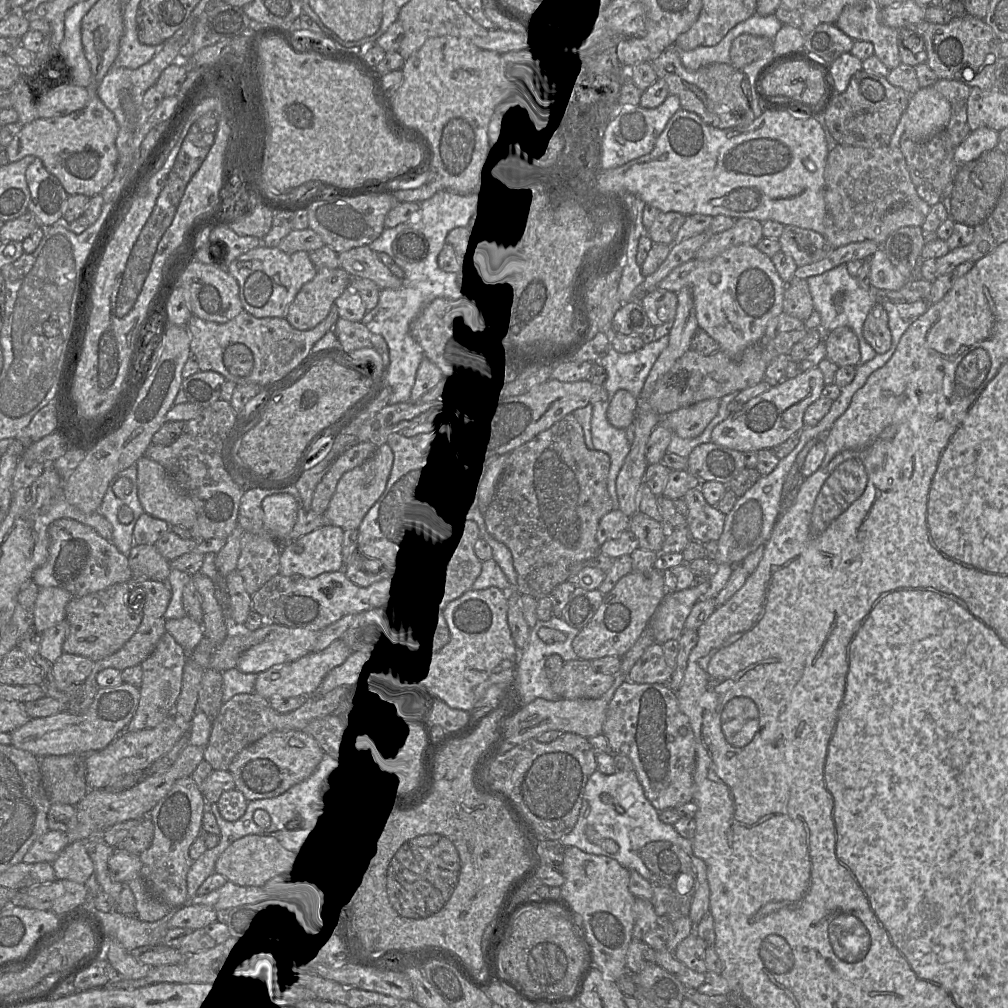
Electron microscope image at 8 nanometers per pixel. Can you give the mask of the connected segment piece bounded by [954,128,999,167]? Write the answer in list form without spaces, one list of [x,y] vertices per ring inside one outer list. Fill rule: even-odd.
[[[989,128],[971,131],[967,138],[957,147],[954,160],[961,166],[979,158],[984,152],[997,147],[999,132]]]

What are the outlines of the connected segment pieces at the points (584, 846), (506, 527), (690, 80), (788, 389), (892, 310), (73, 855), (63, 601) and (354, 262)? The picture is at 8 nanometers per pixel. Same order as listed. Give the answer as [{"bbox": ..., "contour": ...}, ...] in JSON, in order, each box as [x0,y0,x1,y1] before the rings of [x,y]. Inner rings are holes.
[{"bbox":[560,769,693,880],"contour":[[[597,769],[588,779],[585,789],[582,806],[579,812],[578,820],[570,833],[560,838],[560,842],[564,847],[575,846],[583,852],[603,855],[616,860],[620,865],[627,868],[628,870],[635,870],[644,879],[648,880],[652,873],[645,866],[643,861],[638,855],[638,850],[649,842],[657,840],[666,840],[674,844],[679,845],[687,854],[693,855],[692,853],[692,840],[682,837],[671,824],[666,824],[659,819],[659,812],[653,807],[650,801],[644,794],[643,787],[641,786],[636,772],[631,771],[617,771],[612,775],[605,775],[599,769]],[[615,805],[620,805],[624,809],[623,814],[619,814]],[[592,825],[595,828],[595,835],[592,836],[590,842],[585,834],[585,827]],[[609,838],[614,840],[618,844],[618,851],[610,853],[607,850],[600,847],[600,840]]]},{"bbox":[484,413,613,598],"contour":[[[572,413],[554,423],[549,429],[540,432],[531,440],[516,447],[505,455],[502,464],[492,485],[489,500],[484,505],[484,530],[487,535],[505,544],[510,550],[513,565],[517,573],[516,590],[519,594],[526,594],[535,598],[550,595],[559,584],[571,579],[571,567],[574,564],[585,563],[592,560],[599,552],[600,545],[597,542],[597,528],[601,518],[613,510],[613,501],[607,488],[607,479],[610,470],[610,457],[608,454],[595,449],[589,449],[585,444],[584,431]]]},{"bbox":[650,46,755,129],"contour":[[[675,46],[665,49],[650,63],[657,77],[666,82],[669,94],[678,96],[681,108],[697,114],[705,123],[727,129],[748,125],[755,119],[749,80],[742,70],[731,64],[713,63],[695,71],[688,70]]]},{"bbox":[711,367,824,452],"contour":[[[818,367],[803,371],[794,378],[783,379],[740,409],[731,412],[715,426],[711,442],[740,452],[757,452],[777,446],[802,430],[805,410],[822,396],[824,386],[823,373]]]},{"bbox":[881,300,929,351],"contour":[[[918,300],[910,303],[881,302],[881,305],[888,314],[891,346],[892,351],[895,351],[904,332],[927,311],[929,303],[926,300]]]},{"bbox":[52,841,95,884],"contour":[[[84,841],[69,843],[52,863],[57,880],[85,884],[95,873],[95,867]]]},{"bbox":[33,587,73,634],"contour":[[[58,587],[39,588],[34,607],[33,629],[42,634],[66,618],[65,607],[73,596]]]},{"bbox":[339,246,403,290],"contour":[[[369,246],[353,248],[339,253],[339,266],[352,278],[373,281],[380,290],[399,289],[403,284],[403,279],[394,276],[376,254]]]}]

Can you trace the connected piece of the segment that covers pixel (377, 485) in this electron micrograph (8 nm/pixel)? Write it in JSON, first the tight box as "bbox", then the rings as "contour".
{"bbox":[324,443,393,531],"contour":[[[387,443],[377,447],[374,454],[360,466],[346,472],[339,480],[335,493],[324,514],[326,524],[340,527],[343,531],[358,530],[363,518],[383,494],[392,469],[393,453]]]}

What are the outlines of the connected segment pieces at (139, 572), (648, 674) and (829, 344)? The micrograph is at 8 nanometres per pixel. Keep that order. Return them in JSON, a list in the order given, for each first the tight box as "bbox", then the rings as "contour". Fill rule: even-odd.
[{"bbox":[128,545,171,583],"contour":[[[133,545],[128,556],[134,580],[154,580],[166,583],[171,570],[170,561],[154,545]]]},{"bbox":[627,643,673,684],"contour":[[[653,643],[634,664],[627,680],[639,684],[668,684],[673,670],[666,663],[663,646]]]},{"bbox":[825,326,860,366],"contour":[[[841,326],[825,334],[826,358],[838,365],[855,366],[860,364],[859,340],[855,332]]]}]

